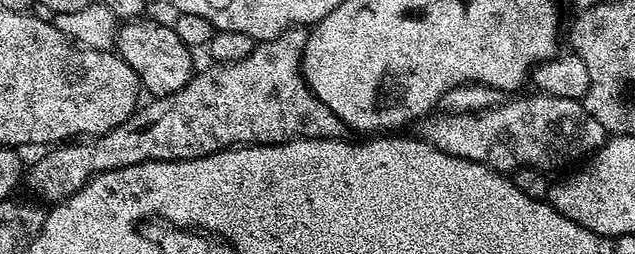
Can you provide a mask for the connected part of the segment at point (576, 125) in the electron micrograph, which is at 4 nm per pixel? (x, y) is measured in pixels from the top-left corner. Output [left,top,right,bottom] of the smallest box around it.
[419,91,606,175]

